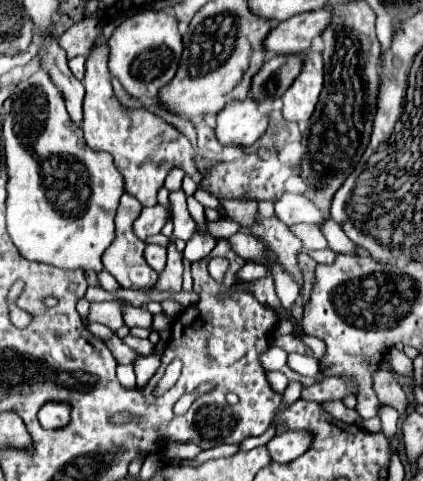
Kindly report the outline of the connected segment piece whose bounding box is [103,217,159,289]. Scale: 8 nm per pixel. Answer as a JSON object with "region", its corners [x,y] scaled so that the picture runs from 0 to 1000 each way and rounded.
{"region":[[[272,451],[277,493],[248,522],[243,551],[262,572],[272,572],[291,601],[357,601],[371,588],[376,568],[338,538],[345,505],[314,489],[314,455],[319,451]]]}

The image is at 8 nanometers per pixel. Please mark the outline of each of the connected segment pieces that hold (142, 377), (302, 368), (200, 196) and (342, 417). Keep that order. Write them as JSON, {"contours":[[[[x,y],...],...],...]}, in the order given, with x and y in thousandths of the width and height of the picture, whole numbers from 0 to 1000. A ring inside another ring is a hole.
{"contours":[[[[352,738],[324,746],[314,755],[317,773],[322,778],[322,805],[338,809],[338,805],[352,794],[357,784],[369,775],[381,757],[381,740]]],[[[697,738],[683,742],[683,763],[707,771],[712,780],[745,780],[754,771],[754,751],[730,738]]],[[[468,389],[466,397],[459,403],[459,410],[485,430],[485,432],[499,432],[506,437],[515,437],[515,432],[522,428],[520,418],[499,407],[489,397],[482,397]]],[[[792,834],[792,838],[768,838],[768,850],[792,867],[792,871],[809,877],[830,881],[830,869],[844,869],[842,865],[830,863],[830,850],[820,848],[806,834]]]]}

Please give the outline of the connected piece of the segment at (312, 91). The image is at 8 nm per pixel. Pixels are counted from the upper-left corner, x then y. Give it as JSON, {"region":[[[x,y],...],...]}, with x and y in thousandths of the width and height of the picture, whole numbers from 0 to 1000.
{"region":[[[721,106],[716,143],[669,198],[669,243],[678,252],[721,252],[740,239],[764,185],[764,123],[749,106]]]}

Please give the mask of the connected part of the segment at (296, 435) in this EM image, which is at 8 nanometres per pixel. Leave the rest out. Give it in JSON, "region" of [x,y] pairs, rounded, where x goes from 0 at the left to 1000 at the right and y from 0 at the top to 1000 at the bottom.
{"region":[[[674,896],[669,904],[650,904],[631,933],[641,942],[641,954],[655,963],[683,963],[702,950],[712,950],[740,921],[740,904],[721,896]]]}

